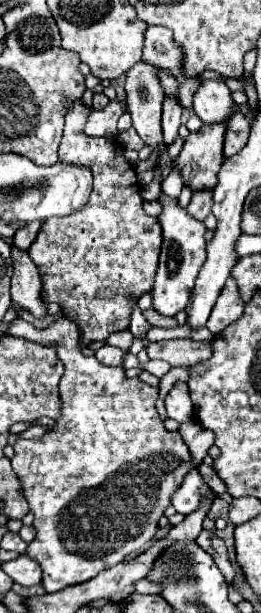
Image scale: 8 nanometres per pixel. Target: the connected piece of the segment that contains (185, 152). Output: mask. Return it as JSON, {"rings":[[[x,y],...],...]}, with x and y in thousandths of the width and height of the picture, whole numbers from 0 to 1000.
{"rings":[[[866,202],[774,206],[759,215],[736,215],[720,222],[690,254],[659,264],[736,313],[812,310],[820,297],[835,297],[835,277],[858,264],[858,215]]]}

